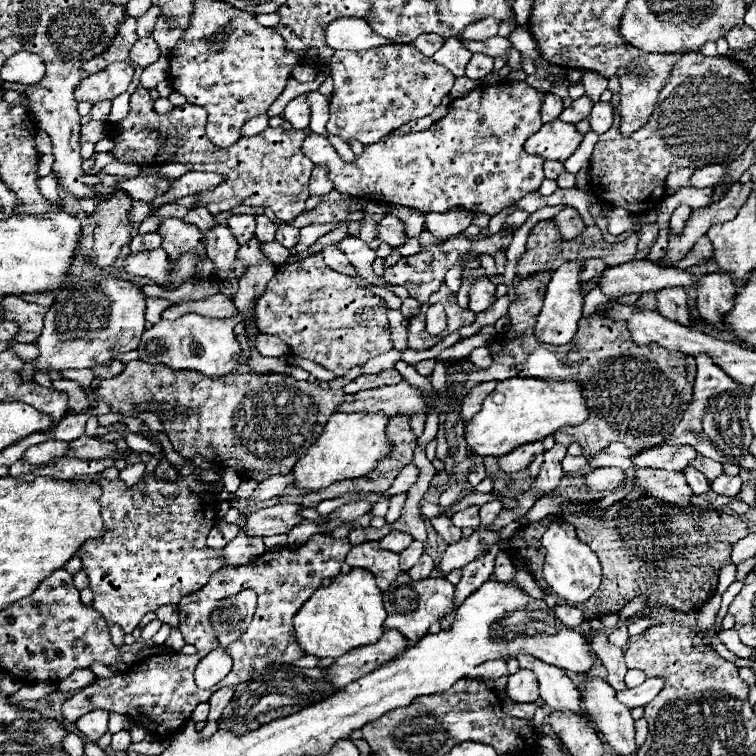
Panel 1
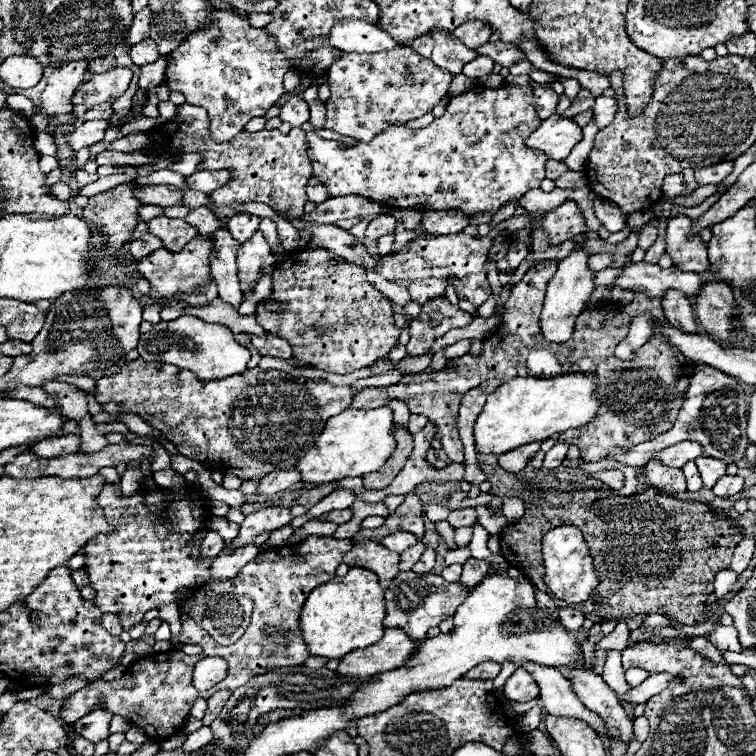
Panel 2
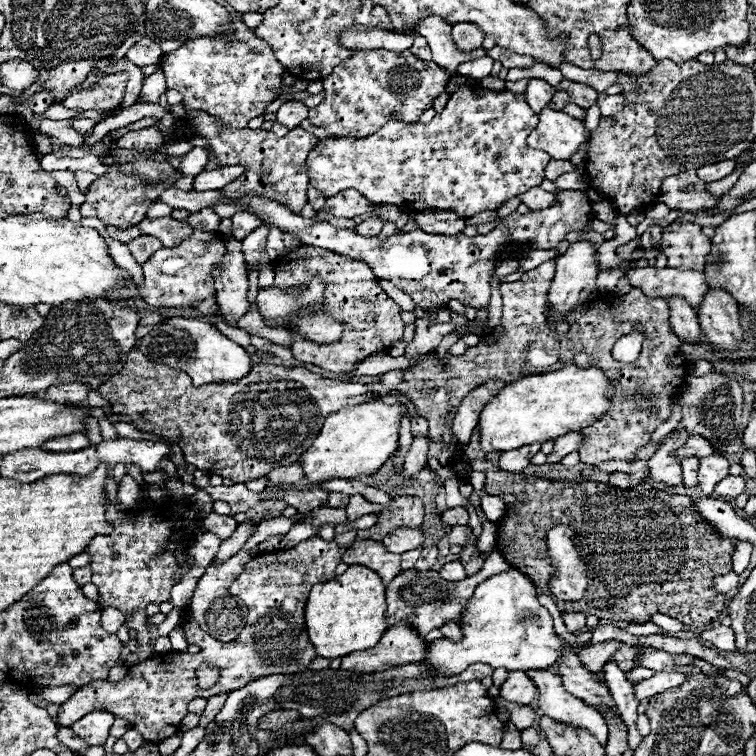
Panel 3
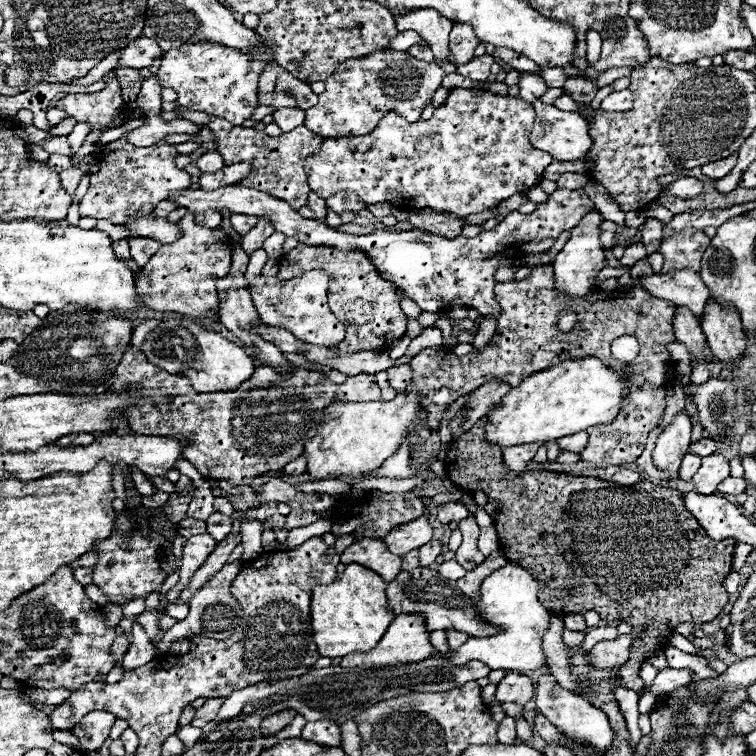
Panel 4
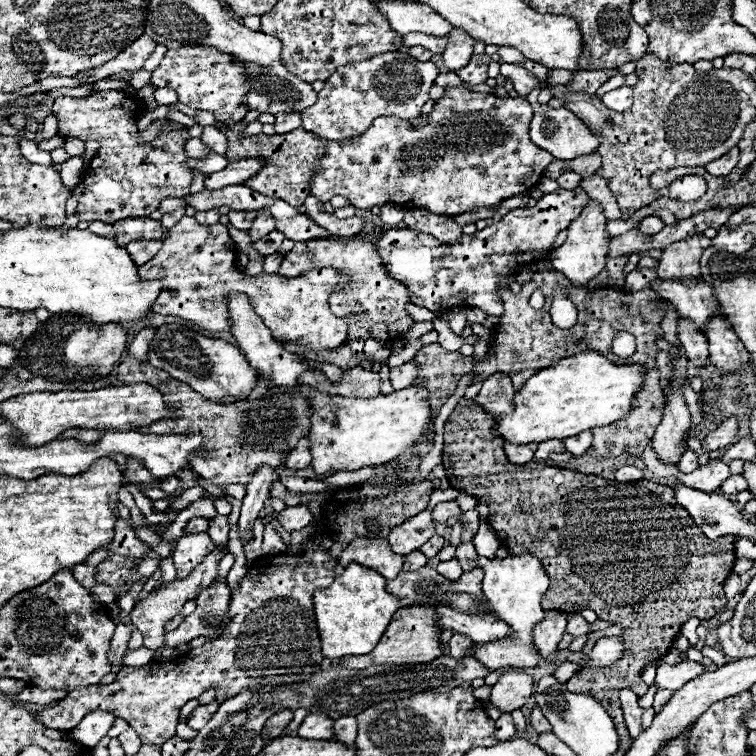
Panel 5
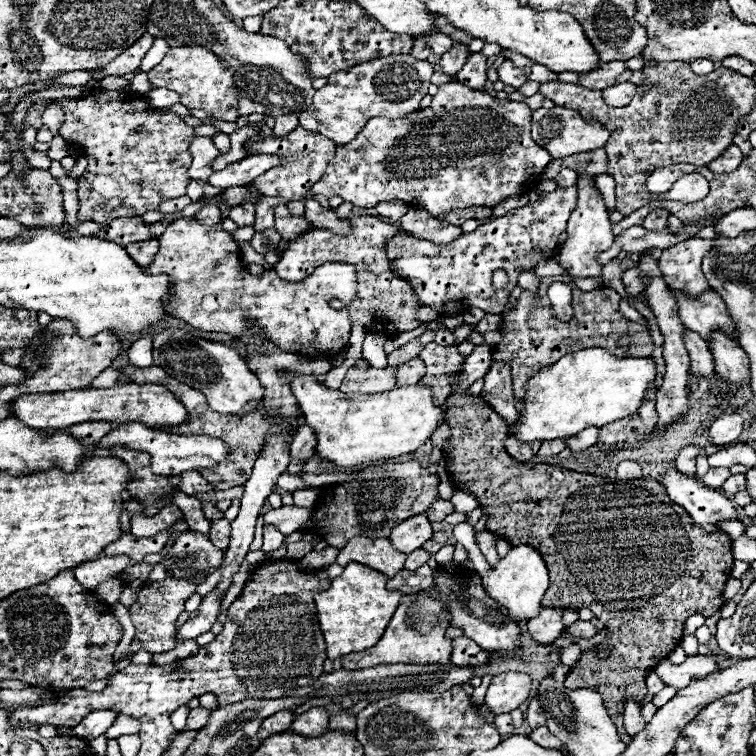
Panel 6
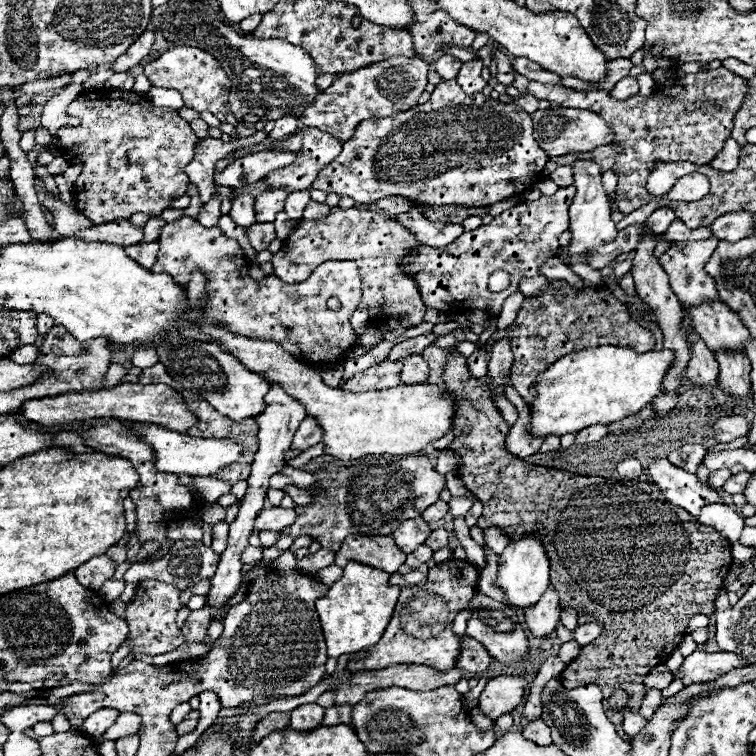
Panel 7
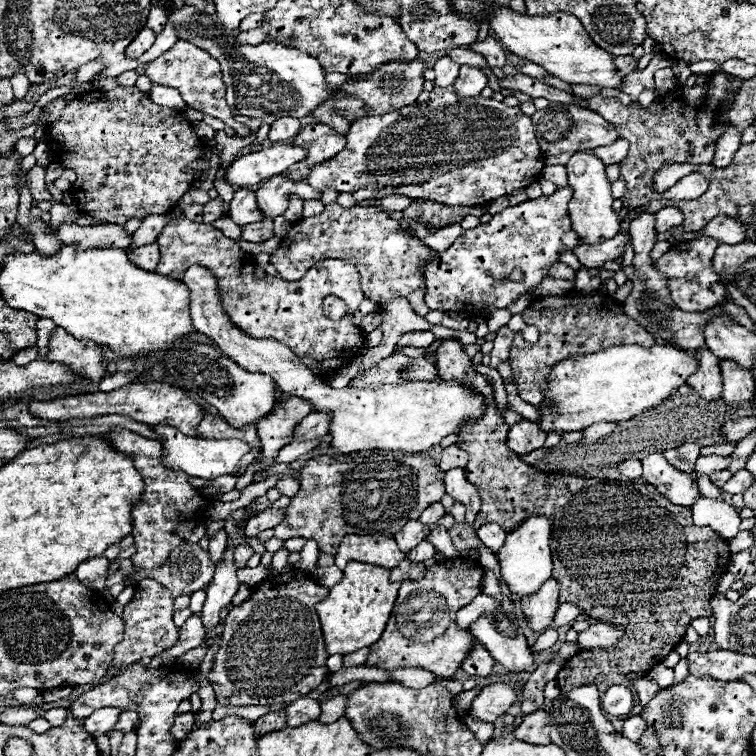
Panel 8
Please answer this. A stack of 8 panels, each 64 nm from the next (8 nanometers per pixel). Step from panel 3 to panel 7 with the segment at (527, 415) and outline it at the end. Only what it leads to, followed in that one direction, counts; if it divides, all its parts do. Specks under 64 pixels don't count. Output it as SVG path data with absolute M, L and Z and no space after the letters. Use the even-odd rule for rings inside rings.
M616 346L586 348L560 358L534 380L536 398L530 402L528 434L536 438L576 434L588 426L612 424L640 412L662 392L662 378L672 360L670 350L636 354L630 348Z

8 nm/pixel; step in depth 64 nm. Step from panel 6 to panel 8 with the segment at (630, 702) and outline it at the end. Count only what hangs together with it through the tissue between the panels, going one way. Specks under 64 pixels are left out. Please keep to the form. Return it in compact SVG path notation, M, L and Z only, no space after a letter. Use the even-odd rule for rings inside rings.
M628 716L626 720L624 720L624 736L628 736L630 740L638 740L640 738L640 734L646 730L646 722L640 718L640 716Z

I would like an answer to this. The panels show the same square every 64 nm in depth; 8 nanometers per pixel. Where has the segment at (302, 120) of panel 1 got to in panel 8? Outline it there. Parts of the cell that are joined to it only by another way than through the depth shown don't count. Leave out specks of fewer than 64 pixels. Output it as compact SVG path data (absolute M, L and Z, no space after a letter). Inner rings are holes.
M278 118L272 126L270 126L270 132L268 132L268 138L272 142L280 142L280 140L290 140L298 134L300 130L300 120L296 118Z

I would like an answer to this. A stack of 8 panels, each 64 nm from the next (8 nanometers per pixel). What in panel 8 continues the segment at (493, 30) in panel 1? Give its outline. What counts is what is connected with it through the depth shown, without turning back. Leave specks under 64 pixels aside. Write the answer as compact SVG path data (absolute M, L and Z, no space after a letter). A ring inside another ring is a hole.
M442 56L442 58L434 64L434 72L436 72L434 86L436 86L436 88L440 88L440 86L450 86L450 84L458 78L458 70L460 70L460 64L452 62L450 56Z

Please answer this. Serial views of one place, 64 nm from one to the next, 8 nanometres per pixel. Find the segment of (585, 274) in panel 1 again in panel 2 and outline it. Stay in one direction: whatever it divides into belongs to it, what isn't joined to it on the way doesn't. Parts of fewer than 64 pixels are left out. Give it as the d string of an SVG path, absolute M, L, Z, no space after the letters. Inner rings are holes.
M596 254L596 256L588 256L588 268L596 272L606 270L612 266L612 256L610 254Z

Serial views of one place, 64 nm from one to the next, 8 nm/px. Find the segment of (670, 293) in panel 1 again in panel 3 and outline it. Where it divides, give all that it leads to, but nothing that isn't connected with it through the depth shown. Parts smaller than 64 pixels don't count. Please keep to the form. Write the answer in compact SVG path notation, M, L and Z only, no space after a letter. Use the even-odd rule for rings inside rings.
M678 296L668 298L668 306L670 306L670 326L674 334L686 342L698 342L702 330L698 326L696 310L692 310L692 306Z

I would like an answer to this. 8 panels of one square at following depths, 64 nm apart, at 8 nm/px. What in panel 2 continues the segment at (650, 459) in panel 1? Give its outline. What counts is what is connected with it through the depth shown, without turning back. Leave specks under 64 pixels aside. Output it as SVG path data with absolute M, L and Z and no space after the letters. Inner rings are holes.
M680 442L674 446L668 446L652 456L652 460L658 460L664 466L670 468L682 468L688 460L696 460L702 456L702 446L696 442Z

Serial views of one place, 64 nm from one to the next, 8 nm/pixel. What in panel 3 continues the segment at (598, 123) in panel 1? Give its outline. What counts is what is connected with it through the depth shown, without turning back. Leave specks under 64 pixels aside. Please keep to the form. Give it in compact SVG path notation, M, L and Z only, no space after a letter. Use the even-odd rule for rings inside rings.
M598 94L598 106L600 106L600 116L602 118L610 118L612 114L616 114L622 104L626 102L624 96L616 94L616 96L606 96L606 94Z

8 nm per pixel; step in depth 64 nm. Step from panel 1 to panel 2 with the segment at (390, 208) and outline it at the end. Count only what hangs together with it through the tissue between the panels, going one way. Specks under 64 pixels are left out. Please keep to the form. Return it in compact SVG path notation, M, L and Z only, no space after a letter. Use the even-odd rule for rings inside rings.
M410 208L401 209L401 215L403 224L409 231L414 231L422 219L422 212L419 210L412 210Z

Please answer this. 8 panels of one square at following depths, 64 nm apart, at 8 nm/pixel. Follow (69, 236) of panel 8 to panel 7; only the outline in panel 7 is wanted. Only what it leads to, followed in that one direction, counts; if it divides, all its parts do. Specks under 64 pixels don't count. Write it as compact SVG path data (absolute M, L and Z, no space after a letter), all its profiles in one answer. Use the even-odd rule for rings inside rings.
M114 220L108 224L100 224L100 226L82 230L76 236L84 238L86 242L112 242L112 244L126 248L126 246L142 242L144 228L130 224L130 220Z

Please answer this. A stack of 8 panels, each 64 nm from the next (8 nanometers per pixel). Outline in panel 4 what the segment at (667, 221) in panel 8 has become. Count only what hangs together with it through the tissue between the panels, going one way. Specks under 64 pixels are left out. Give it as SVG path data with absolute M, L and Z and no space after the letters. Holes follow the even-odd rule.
M648 218L646 224L644 224L644 230L642 230L642 244L646 246L646 250L652 254L658 250L660 246L660 240L662 240L662 222L654 220L654 218Z

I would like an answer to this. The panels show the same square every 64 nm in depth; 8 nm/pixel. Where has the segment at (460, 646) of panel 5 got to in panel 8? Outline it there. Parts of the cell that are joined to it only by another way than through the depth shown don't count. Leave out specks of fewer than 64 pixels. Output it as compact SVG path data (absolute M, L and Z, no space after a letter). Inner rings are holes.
M476 642L472 646L472 650L468 652L468 656L466 656L466 660L462 662L460 668L466 674L470 674L470 676L482 676L482 678L486 678L486 676L490 676L492 666L494 666L494 660L490 658L488 650L480 642Z

